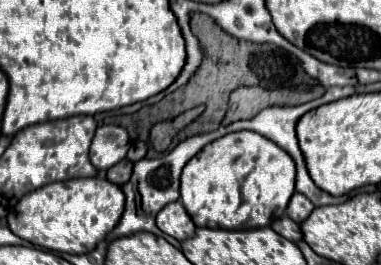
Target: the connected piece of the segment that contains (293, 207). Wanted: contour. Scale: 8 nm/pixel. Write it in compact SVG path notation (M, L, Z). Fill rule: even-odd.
M294 193L292 199L290 199L290 205L288 205L288 209L286 209L286 215L288 215L290 219L294 219L296 223L302 223L302 221L312 213L312 209L314 209L314 205L312 205L304 195Z

